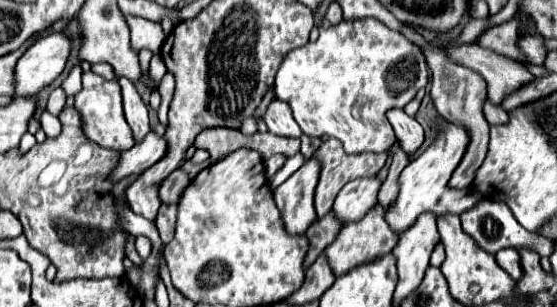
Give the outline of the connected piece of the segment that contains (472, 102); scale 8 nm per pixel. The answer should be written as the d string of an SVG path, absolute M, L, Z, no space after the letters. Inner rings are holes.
M426 43L420 49L424 51L428 69L432 71L430 95L432 95L432 101L434 101L438 113L444 119L450 119L454 123L464 125L468 129L468 133L470 133L470 145L466 149L466 155L464 155L462 163L458 165L458 169L454 171L450 183L448 183L448 187L468 189L468 187L472 187L476 171L480 169L480 163L484 161L486 149L488 149L488 121L486 121L486 117L482 113L484 99L486 99L486 83L472 69L448 59L448 55L444 55L444 51L440 51L440 47L432 47L432 43Z

